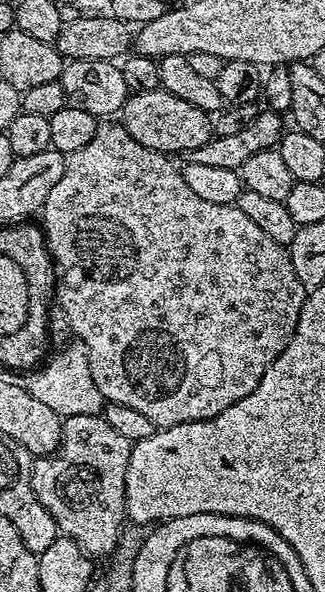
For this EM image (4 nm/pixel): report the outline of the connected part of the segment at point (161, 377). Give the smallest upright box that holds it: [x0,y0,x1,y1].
[40,121,308,429]

